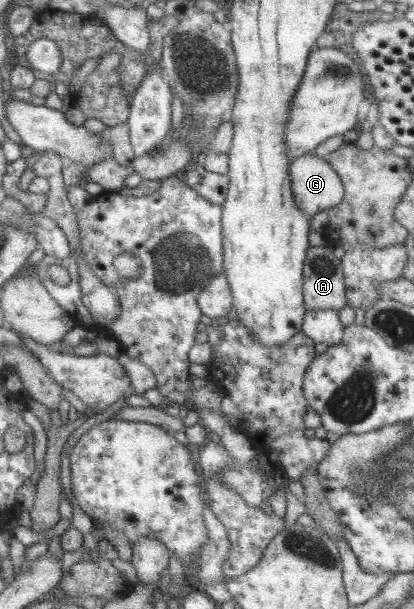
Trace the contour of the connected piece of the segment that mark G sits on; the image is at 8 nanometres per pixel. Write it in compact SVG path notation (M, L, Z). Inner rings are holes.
M305 152L305 154L298 155L291 161L288 170L296 206L305 212L307 217L313 217L313 214L318 211L328 210L342 200L344 196L343 184L325 158Z

